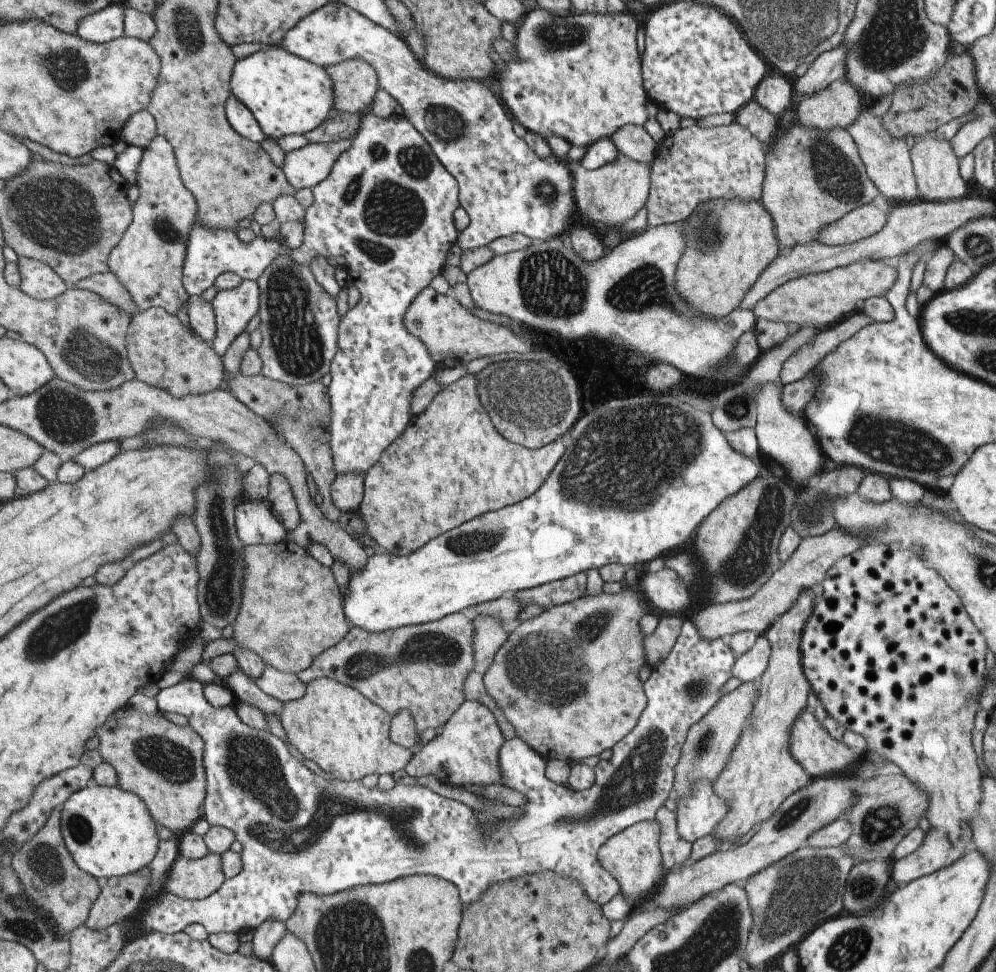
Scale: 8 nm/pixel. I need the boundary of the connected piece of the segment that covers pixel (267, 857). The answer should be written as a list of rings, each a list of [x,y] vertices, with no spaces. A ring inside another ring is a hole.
[[[689,619],[682,621],[680,626],[679,634],[671,647],[671,650],[664,656],[664,659],[659,662],[656,666],[652,667],[652,670],[648,678],[642,682],[642,689],[646,696],[646,705],[643,712],[639,715],[635,728],[630,733],[627,733],[618,743],[615,743],[611,747],[611,757],[609,759],[600,759],[595,766],[592,767],[593,771],[593,784],[582,791],[574,791],[569,788],[567,784],[558,785],[544,775],[544,765],[546,760],[537,752],[534,751],[530,746],[527,746],[523,740],[519,737],[513,737],[509,740],[504,740],[503,744],[498,750],[498,765],[500,766],[500,773],[502,774],[502,784],[510,789],[515,789],[517,792],[524,794],[528,800],[521,808],[523,808],[523,816],[518,820],[505,820],[495,819],[489,821],[487,825],[483,821],[480,821],[480,817],[477,818],[477,813],[470,807],[452,799],[447,799],[439,794],[432,792],[427,787],[420,785],[407,785],[403,784],[395,785],[391,790],[387,792],[381,792],[374,786],[371,789],[364,788],[361,785],[361,781],[334,781],[325,780],[321,776],[314,774],[311,770],[307,769],[299,759],[296,758],[289,748],[274,735],[271,735],[269,731],[262,731],[251,728],[243,721],[239,720],[239,717],[235,714],[233,706],[231,707],[214,707],[211,706],[203,696],[202,683],[193,678],[187,677],[182,681],[176,682],[174,685],[163,687],[159,689],[157,695],[154,696],[156,700],[156,706],[161,713],[175,713],[181,714],[187,719],[187,725],[189,725],[202,740],[202,767],[204,772],[204,779],[206,780],[204,802],[202,809],[202,816],[208,822],[209,825],[215,825],[220,827],[228,828],[234,834],[234,840],[237,840],[242,846],[240,851],[240,859],[242,862],[241,870],[230,879],[223,881],[223,884],[219,886],[213,894],[206,896],[204,899],[184,899],[180,896],[161,892],[155,899],[151,901],[141,900],[140,904],[136,907],[136,910],[131,914],[131,920],[134,926],[141,926],[144,929],[151,929],[165,934],[181,933],[183,927],[187,925],[197,923],[203,926],[206,933],[231,933],[239,934],[245,929],[254,930],[255,927],[259,926],[261,922],[267,919],[277,919],[282,923],[291,916],[291,913],[295,910],[297,899],[299,895],[303,893],[311,893],[319,896],[331,896],[338,892],[353,888],[357,885],[378,885],[381,883],[388,883],[392,880],[403,878],[409,875],[433,875],[449,882],[452,882],[458,890],[458,897],[463,906],[469,906],[472,903],[476,903],[482,898],[484,892],[492,885],[498,883],[506,883],[513,879],[519,879],[525,875],[532,875],[535,873],[551,871],[556,875],[563,877],[564,879],[574,880],[580,884],[584,895],[598,907],[603,906],[606,902],[609,902],[615,894],[618,893],[618,880],[610,873],[604,870],[598,861],[598,850],[599,847],[614,834],[621,832],[624,828],[634,825],[635,823],[653,821],[655,813],[659,810],[659,807],[663,805],[663,802],[671,797],[672,786],[674,781],[674,768],[676,762],[679,762],[680,750],[685,740],[687,730],[689,727],[696,723],[700,718],[703,718],[704,714],[709,712],[709,709],[722,697],[721,688],[723,684],[727,682],[727,679],[732,676],[731,667],[734,663],[734,654],[729,648],[728,644],[725,644],[723,640],[716,638],[707,640],[699,636],[699,633],[695,630],[695,627],[691,624]]]

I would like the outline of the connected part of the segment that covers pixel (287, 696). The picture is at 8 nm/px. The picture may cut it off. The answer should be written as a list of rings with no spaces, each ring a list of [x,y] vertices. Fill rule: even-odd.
[[[264,665],[263,672],[254,681],[259,690],[282,703],[302,697],[306,687],[296,674],[278,671],[269,665]]]

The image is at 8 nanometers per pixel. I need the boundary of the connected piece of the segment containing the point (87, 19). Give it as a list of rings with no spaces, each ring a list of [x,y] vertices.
[[[122,3],[109,6],[95,14],[84,16],[79,21],[75,34],[92,43],[106,43],[118,39],[124,34],[123,17]]]

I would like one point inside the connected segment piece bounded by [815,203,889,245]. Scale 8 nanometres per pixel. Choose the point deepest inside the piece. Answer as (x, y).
(860, 223)

